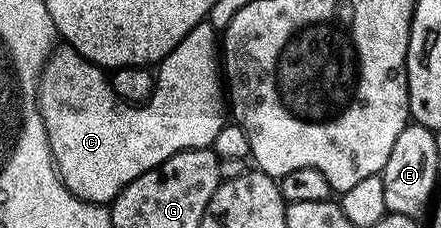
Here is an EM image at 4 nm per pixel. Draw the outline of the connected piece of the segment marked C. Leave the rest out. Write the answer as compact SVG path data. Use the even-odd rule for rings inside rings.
M207 22L189 30L186 38L158 65L154 89L149 99L138 106L120 100L111 89L111 81L104 69L86 60L70 46L56 47L39 76L39 113L59 178L74 196L91 204L110 205L116 194L133 182L133 178L145 174L145 170L153 170L165 162L165 158L181 150L212 147L225 123L223 112L225 116L221 48L217 43L216 29Z

